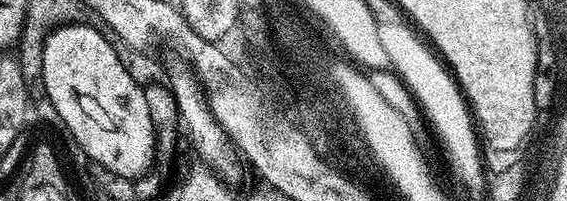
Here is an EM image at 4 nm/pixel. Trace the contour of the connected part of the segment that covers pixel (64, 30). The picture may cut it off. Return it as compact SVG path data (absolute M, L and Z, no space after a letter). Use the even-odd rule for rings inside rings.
M88 23L66 24L64 26L54 27L45 40L45 49L43 50L43 66L42 80L45 83L45 96L49 98L52 106L58 112L60 123L65 126L66 130L73 135L73 140L77 144L81 144L81 148L86 152L88 159L95 163L101 163L107 170L119 176L130 178L138 178L154 167L154 133L152 128L151 117L147 110L147 103L144 97L142 85L135 82L135 78L131 78L131 74L127 74L127 70L123 70L123 62L119 62L119 58L115 54L110 37L104 31L96 32Z

